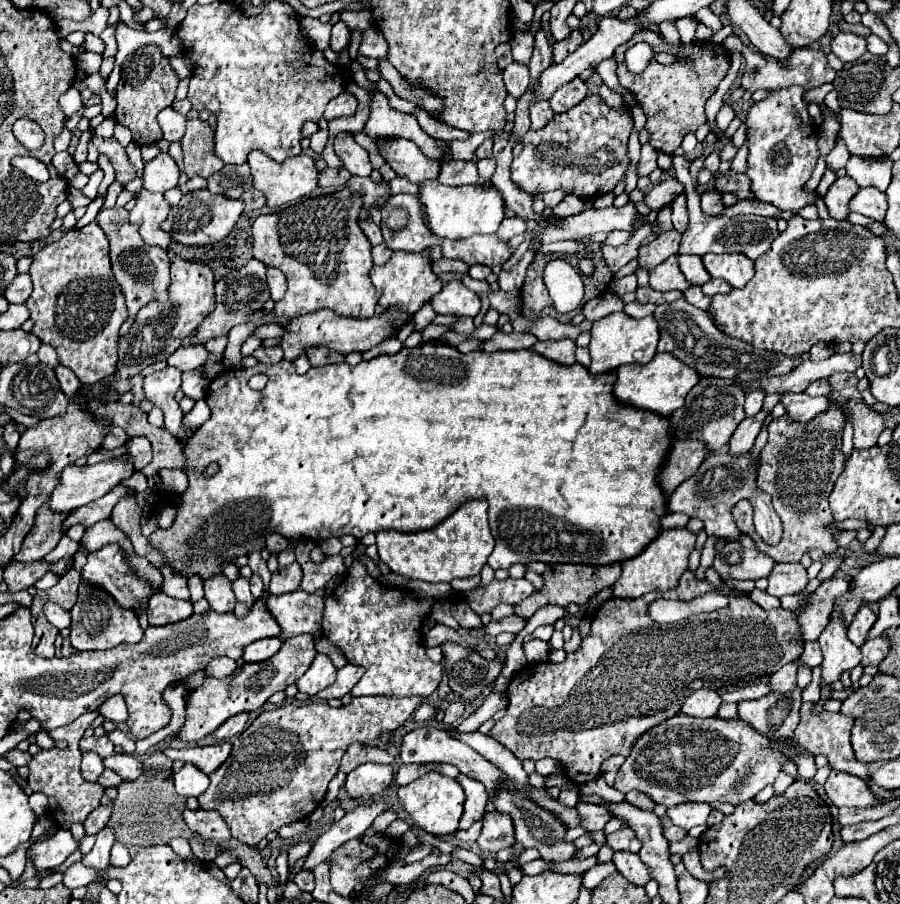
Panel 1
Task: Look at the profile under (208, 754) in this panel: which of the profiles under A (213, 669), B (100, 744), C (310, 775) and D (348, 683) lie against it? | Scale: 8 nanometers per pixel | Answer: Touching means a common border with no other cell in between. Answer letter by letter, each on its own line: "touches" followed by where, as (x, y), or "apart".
A: apart
B: apart
C: touches (224, 761)
D: apart

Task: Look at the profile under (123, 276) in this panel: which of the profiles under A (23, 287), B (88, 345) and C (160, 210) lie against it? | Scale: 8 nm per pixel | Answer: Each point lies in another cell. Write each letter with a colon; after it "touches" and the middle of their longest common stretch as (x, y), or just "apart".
A: apart
B: touches (111, 268)
C: touches (141, 235)

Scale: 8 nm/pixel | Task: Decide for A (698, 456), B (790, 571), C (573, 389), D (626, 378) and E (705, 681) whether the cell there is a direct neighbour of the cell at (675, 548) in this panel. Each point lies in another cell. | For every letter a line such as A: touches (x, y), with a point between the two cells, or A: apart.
A: apart
B: apart
C: touches (643, 550)
D: apart
E: touches (653, 591)

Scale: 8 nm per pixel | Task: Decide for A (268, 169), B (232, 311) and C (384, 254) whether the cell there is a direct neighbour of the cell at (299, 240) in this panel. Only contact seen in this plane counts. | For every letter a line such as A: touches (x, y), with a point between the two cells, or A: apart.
A: touches (290, 203)
B: touches (260, 261)
C: touches (371, 256)

